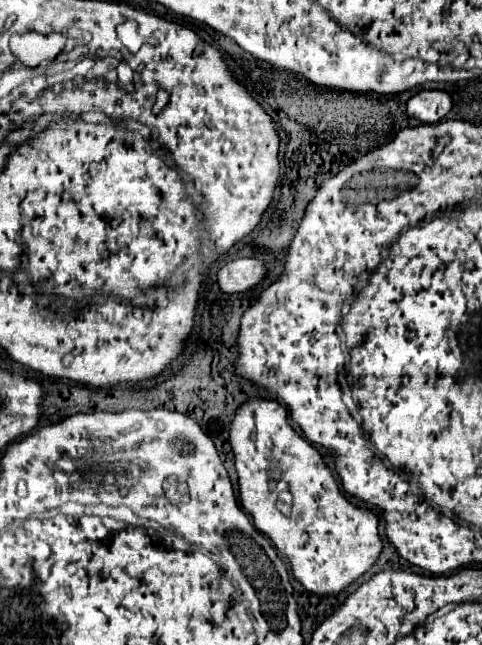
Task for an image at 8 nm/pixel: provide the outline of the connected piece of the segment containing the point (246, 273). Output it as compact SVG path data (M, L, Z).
M238 258L218 270L218 286L226 294L246 292L266 274L266 266L254 258Z

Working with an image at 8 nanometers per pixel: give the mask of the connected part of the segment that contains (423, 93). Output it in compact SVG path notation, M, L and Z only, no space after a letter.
M420 90L408 102L406 110L412 118L424 124L440 122L452 108L452 98L442 90Z

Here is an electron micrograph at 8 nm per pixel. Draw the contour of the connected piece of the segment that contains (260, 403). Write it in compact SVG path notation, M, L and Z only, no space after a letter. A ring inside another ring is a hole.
M250 400L236 410L230 430L230 444L236 456L238 486L244 510L254 518L254 526L266 534L282 552L290 564L296 580L314 594L338 594L352 580L360 578L376 560L382 550L382 540L378 536L378 514L368 508L358 508L342 496L332 478L330 468L322 462L320 452L286 422L288 414L284 406L276 400ZM280 492L292 494L292 508L288 514L280 512L276 502Z

